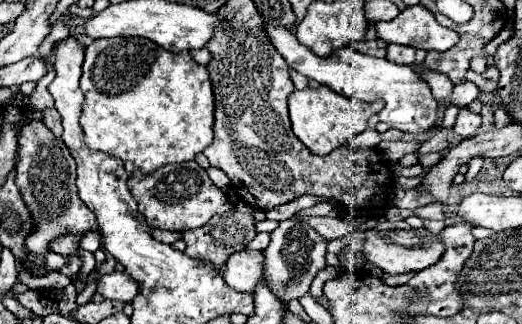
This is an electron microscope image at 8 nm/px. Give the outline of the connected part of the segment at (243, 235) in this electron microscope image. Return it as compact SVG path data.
M231 211L231 213L225 213L225 215L213 215L207 225L183 233L183 239L187 243L185 255L193 257L199 263L211 263L217 271L221 271L225 267L229 255L235 253L235 251L243 251L253 237L255 237L253 217L239 213L239 211Z

